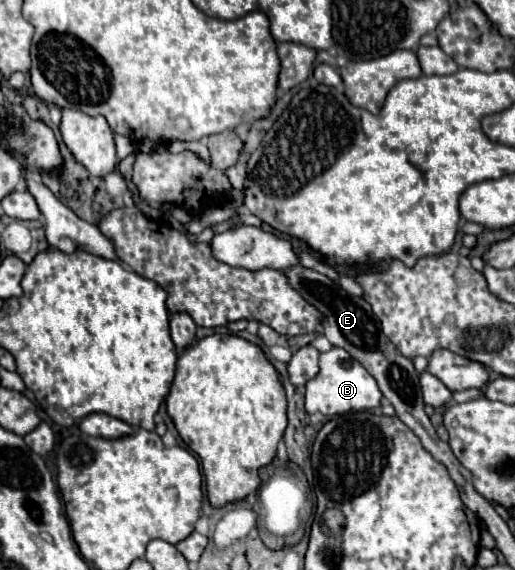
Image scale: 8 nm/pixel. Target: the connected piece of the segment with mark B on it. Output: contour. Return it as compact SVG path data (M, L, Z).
M332 347L326 353L320 353L320 371L314 379L306 383L306 411L322 413L322 415L342 415L348 411L374 409L380 405L382 393L374 381L374 377L344 349Z

